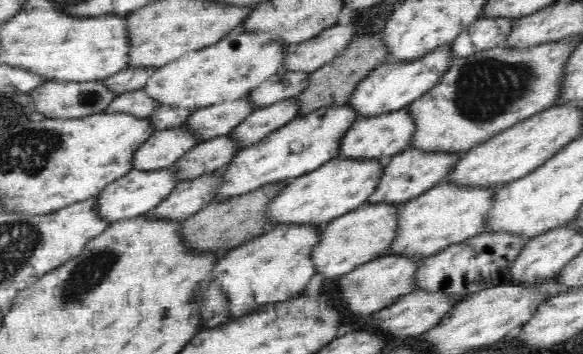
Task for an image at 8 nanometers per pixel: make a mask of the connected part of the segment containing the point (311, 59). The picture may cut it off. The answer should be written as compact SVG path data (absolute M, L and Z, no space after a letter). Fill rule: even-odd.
M337 25L322 32L318 37L284 50L280 72L309 74L332 61L354 37L354 25Z

